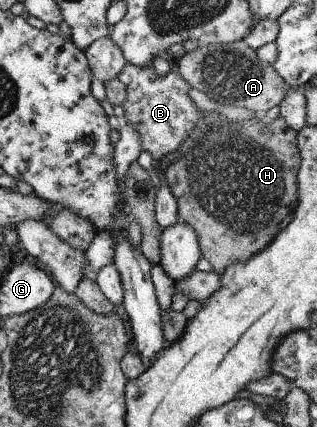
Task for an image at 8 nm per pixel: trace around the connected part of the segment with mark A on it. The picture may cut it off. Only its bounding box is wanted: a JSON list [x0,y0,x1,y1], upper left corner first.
[173,40,290,114]

